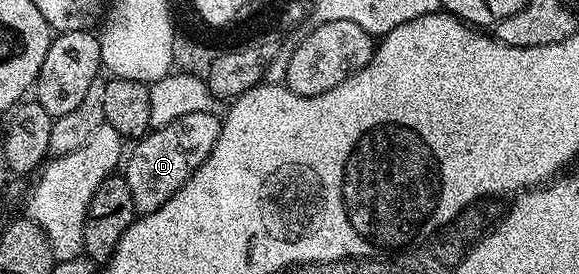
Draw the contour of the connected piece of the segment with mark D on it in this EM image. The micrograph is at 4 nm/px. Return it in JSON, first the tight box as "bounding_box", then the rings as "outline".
{"bounding_box":[123,111,222,214],"outline":[[[194,111],[191,115],[182,115],[175,123],[167,123],[167,127],[150,128],[144,137],[136,142],[133,154],[128,154],[123,165],[123,176],[127,187],[131,187],[131,199],[135,203],[138,214],[159,211],[173,195],[178,193],[191,179],[193,172],[211,155],[215,143],[221,134],[222,118],[216,112]]]}

